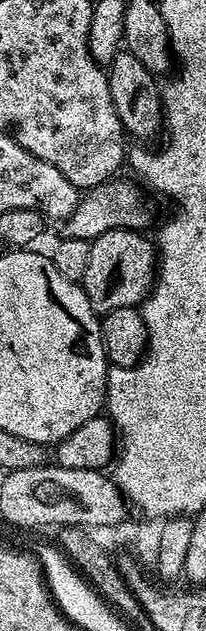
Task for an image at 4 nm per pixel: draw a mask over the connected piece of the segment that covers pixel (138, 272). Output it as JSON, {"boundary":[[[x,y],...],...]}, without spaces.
{"boundary":[[[129,228],[109,230],[91,241],[89,250],[89,267],[86,268],[82,278],[83,292],[89,298],[93,310],[97,314],[117,310],[118,308],[134,308],[142,305],[151,291],[157,275],[157,248],[154,243],[146,240],[144,233]]]}

